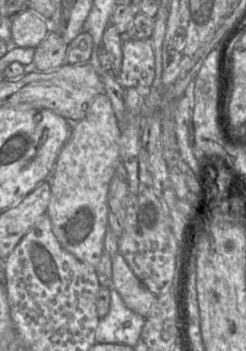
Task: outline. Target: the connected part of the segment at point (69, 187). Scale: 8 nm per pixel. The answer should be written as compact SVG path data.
M105 93L97 95L91 102L85 117L71 124L71 134L60 151L49 179L50 200L47 214L52 230L60 245L82 262L96 267L103 253L103 239L107 229L107 195L110 181L120 158L120 123L117 120L111 101Z

